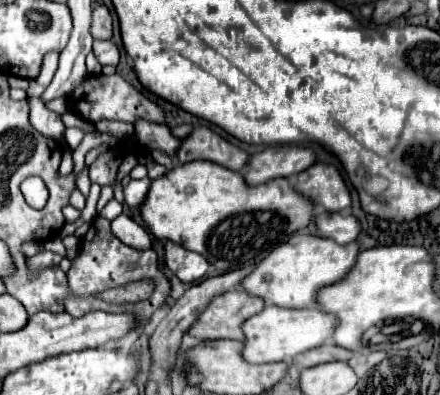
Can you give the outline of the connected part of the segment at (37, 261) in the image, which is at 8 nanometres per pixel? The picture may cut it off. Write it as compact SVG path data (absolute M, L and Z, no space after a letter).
M43 251L43 253L39 253L39 255L35 255L35 257L31 257L31 259L29 259L29 267L35 271L35 269L39 269L39 267L59 265L59 261L61 261L61 259L63 259L63 257L61 257L61 255L57 255L57 253Z

